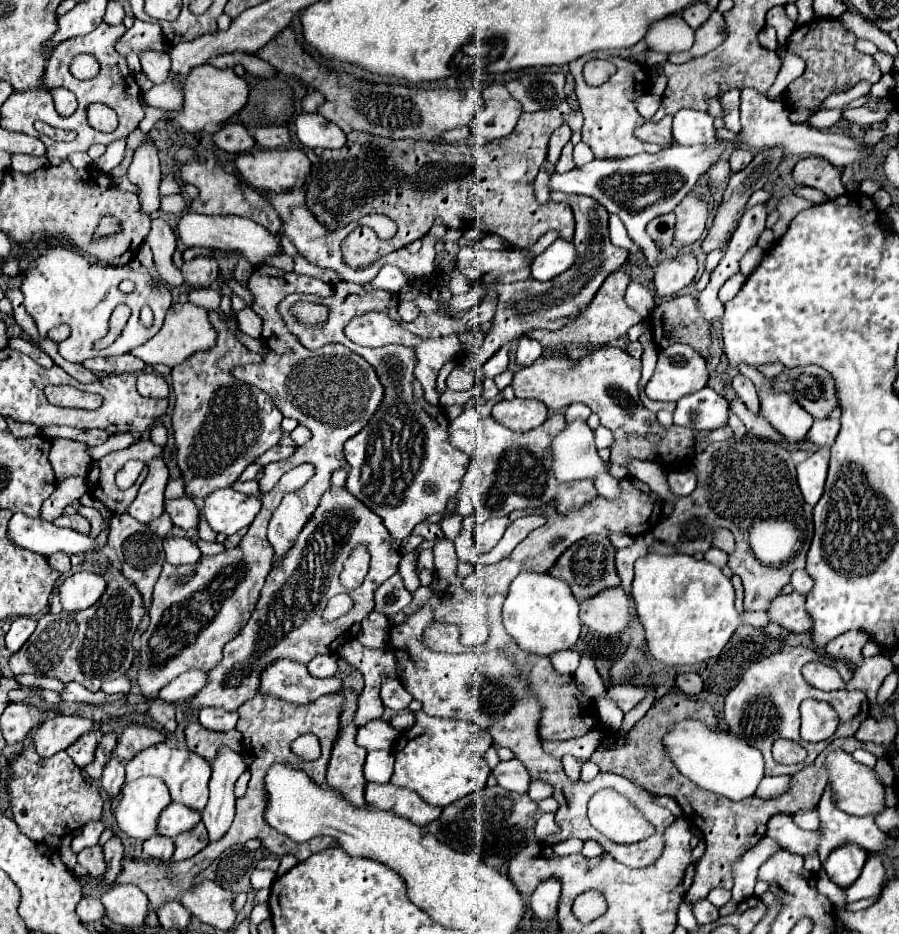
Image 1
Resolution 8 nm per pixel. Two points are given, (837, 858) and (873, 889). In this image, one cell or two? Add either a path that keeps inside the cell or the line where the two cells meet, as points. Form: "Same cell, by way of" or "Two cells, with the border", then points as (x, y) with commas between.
Two cells, with the border (845, 890), (849, 886), (854, 885), (860, 878), (869, 856)

